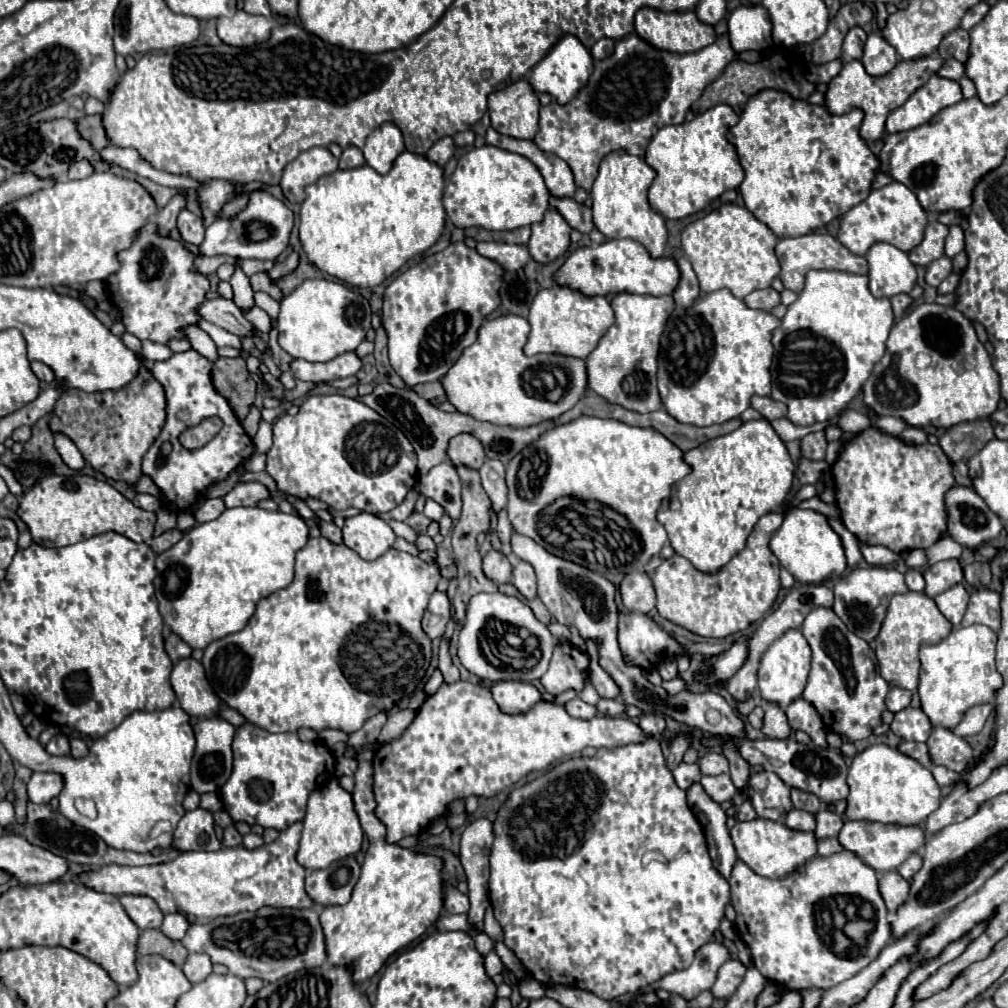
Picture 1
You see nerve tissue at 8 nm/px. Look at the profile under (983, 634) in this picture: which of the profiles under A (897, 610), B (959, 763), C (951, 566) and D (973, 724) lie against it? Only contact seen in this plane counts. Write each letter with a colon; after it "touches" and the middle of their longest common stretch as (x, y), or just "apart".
A: touches (918, 653)
B: touches (943, 726)
C: apart
D: touches (970, 708)

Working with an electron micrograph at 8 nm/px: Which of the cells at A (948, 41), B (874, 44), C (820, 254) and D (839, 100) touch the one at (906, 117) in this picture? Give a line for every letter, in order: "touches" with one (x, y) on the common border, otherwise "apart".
A: apart
B: apart
C: apart
D: touches (905, 100)

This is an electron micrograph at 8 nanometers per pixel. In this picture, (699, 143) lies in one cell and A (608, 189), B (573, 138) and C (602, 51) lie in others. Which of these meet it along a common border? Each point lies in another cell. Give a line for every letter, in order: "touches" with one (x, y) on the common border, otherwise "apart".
A: touches (648, 189)
B: touches (658, 131)
C: apart

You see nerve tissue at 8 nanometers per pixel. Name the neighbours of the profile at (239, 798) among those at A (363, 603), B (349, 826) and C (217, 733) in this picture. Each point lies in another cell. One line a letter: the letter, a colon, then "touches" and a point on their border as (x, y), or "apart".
A: touches (269, 730)
B: touches (310, 793)
C: touches (232, 760)

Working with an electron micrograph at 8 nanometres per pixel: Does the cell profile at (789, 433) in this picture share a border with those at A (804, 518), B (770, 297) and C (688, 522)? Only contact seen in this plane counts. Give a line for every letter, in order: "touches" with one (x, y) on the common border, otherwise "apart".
A: apart
B: apart
C: touches (777, 433)

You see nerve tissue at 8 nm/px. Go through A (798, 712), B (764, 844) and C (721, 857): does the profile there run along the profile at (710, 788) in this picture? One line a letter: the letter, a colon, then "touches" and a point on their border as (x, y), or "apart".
A: apart
B: apart
C: touches (708, 794)

